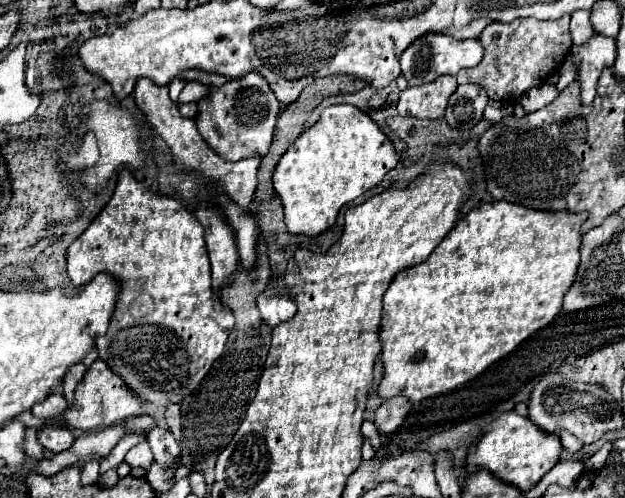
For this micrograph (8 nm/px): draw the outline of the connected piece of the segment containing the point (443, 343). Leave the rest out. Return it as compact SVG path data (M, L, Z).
M492 201L492 203L486 203L478 209L472 209L468 215L464 215L456 223L456 227L444 237L444 241L430 253L430 257L426 261L400 271L392 279L388 291L384 293L384 301L382 301L384 311L382 311L380 331L378 331L380 343L382 343L380 361L384 367L384 375L382 375L382 381L378 385L378 397L390 399L394 395L402 395L402 397L410 399L410 403L420 403L422 399L448 393L448 391L456 389L458 385L480 375L494 361L502 359L510 351L514 351L534 331L546 327L562 311L562 297L574 281L574 275L576 275L576 269L580 263L580 239L582 239L580 225L584 221L586 221L586 213L548 213L548 211L536 211L536 209L528 209L522 205L514 205L508 201Z

